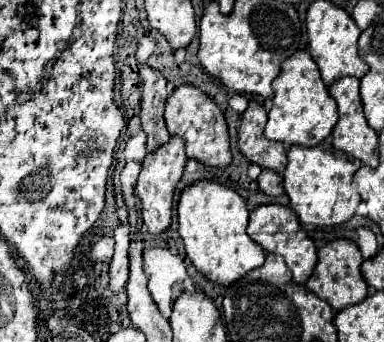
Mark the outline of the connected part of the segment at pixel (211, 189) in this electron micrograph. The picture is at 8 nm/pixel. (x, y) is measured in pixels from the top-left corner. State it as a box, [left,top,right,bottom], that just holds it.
[178,181,266,287]

